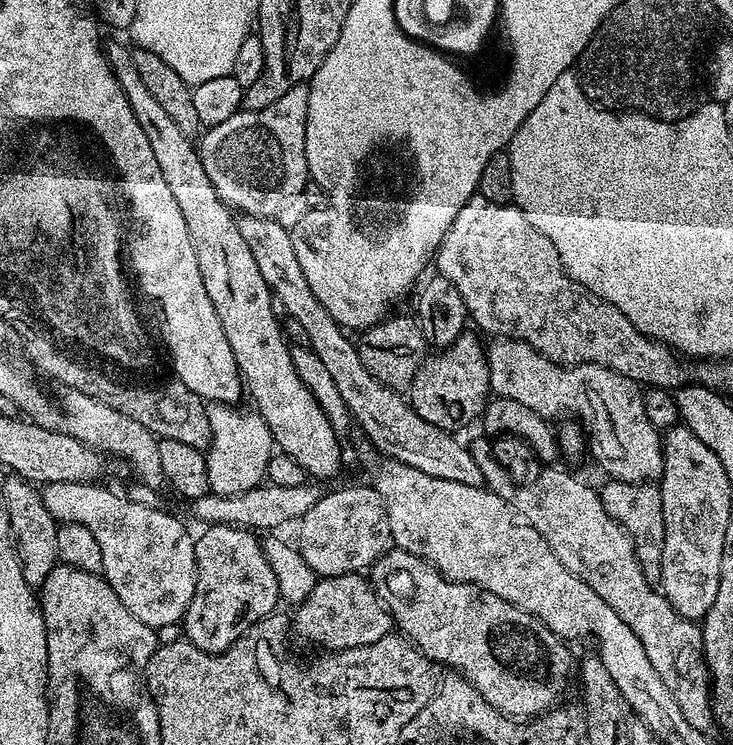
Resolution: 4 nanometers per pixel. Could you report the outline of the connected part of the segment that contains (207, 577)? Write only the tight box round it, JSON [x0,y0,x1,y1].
[183,524,281,652]

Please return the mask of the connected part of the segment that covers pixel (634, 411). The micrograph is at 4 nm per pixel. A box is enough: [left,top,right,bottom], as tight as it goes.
[486,338,664,484]

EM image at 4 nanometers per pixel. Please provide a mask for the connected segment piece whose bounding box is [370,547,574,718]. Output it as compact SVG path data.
M397 547L385 552L372 565L370 583L403 635L437 665L449 664L452 667L449 669L471 681L482 696L505 716L535 718L561 703L560 695L568 688L572 670L574 674L572 652L561 637L551 632L538 618L526 614L526 610L498 598L498 594L490 594L490 590L477 584L449 580L433 564Z

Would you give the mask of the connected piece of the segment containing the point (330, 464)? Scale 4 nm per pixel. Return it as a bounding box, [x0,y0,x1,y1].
[106,44,340,482]

